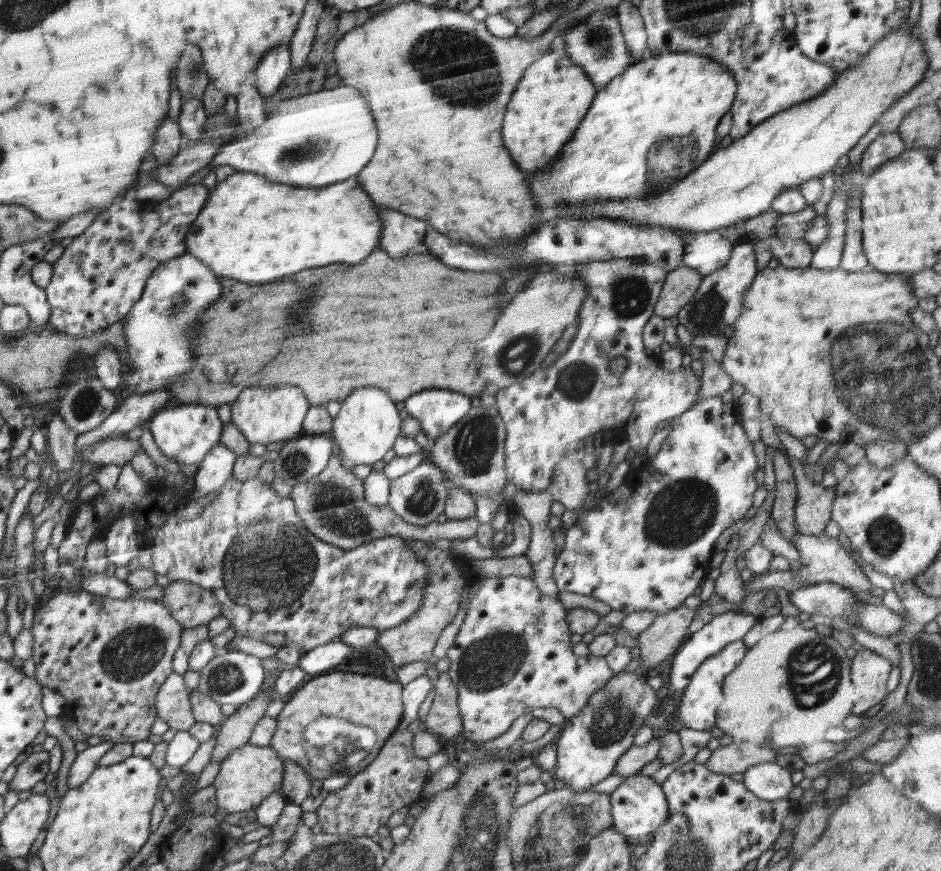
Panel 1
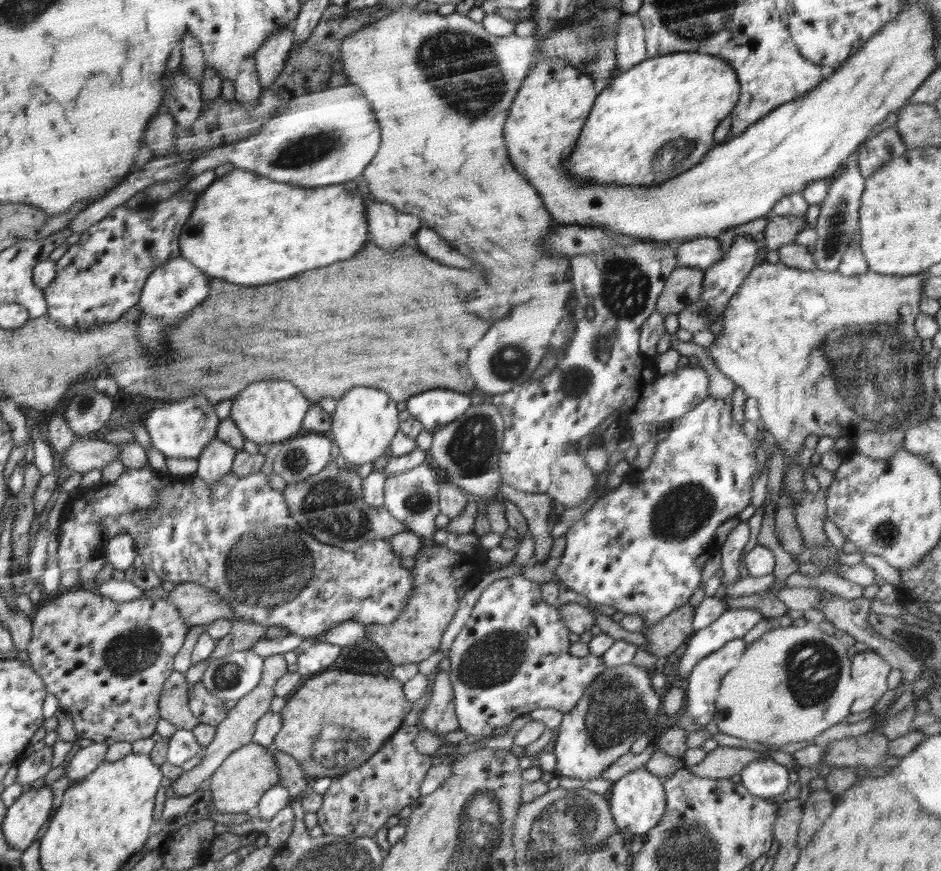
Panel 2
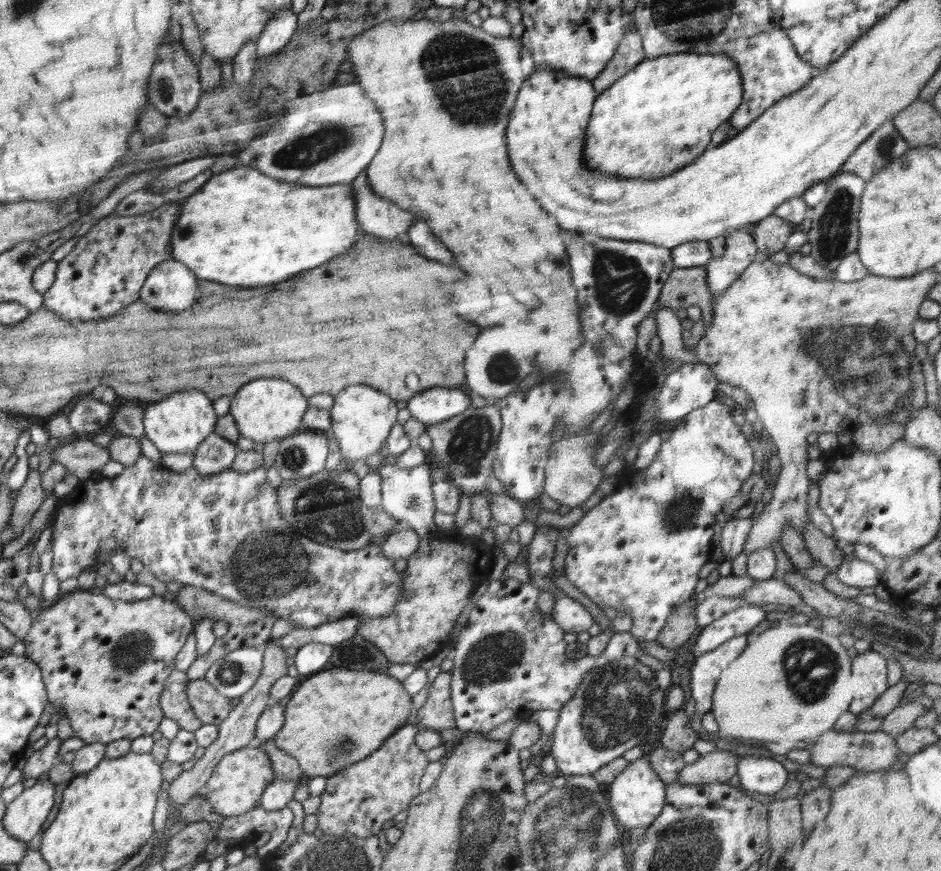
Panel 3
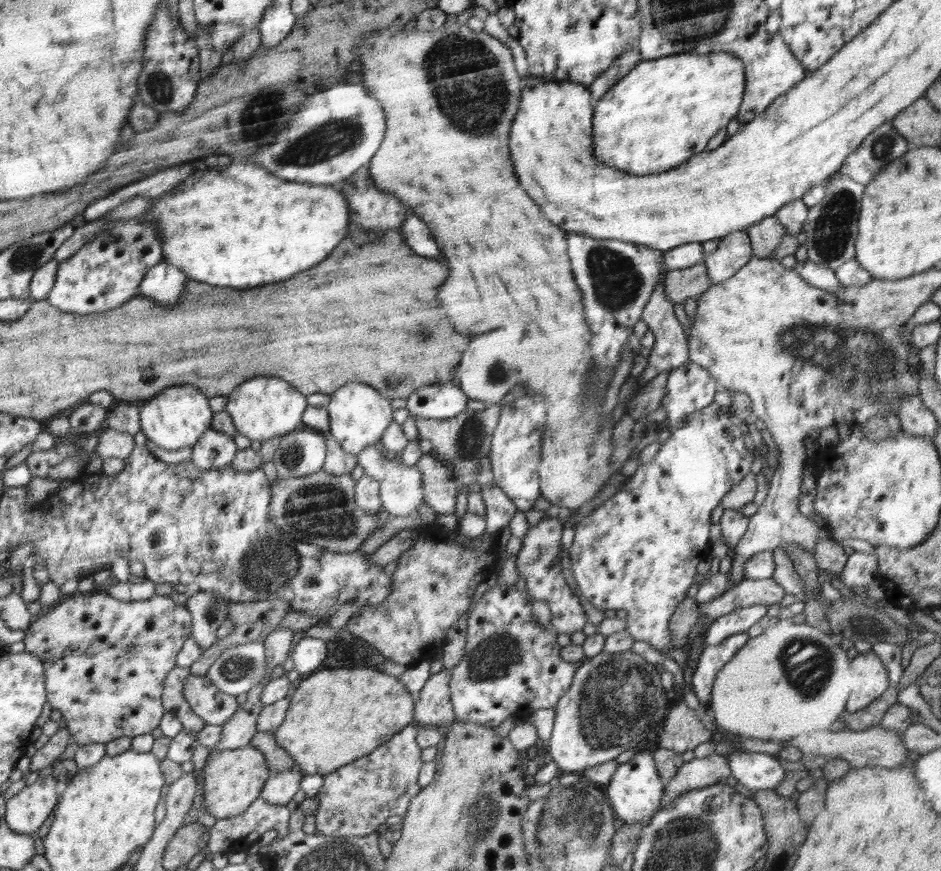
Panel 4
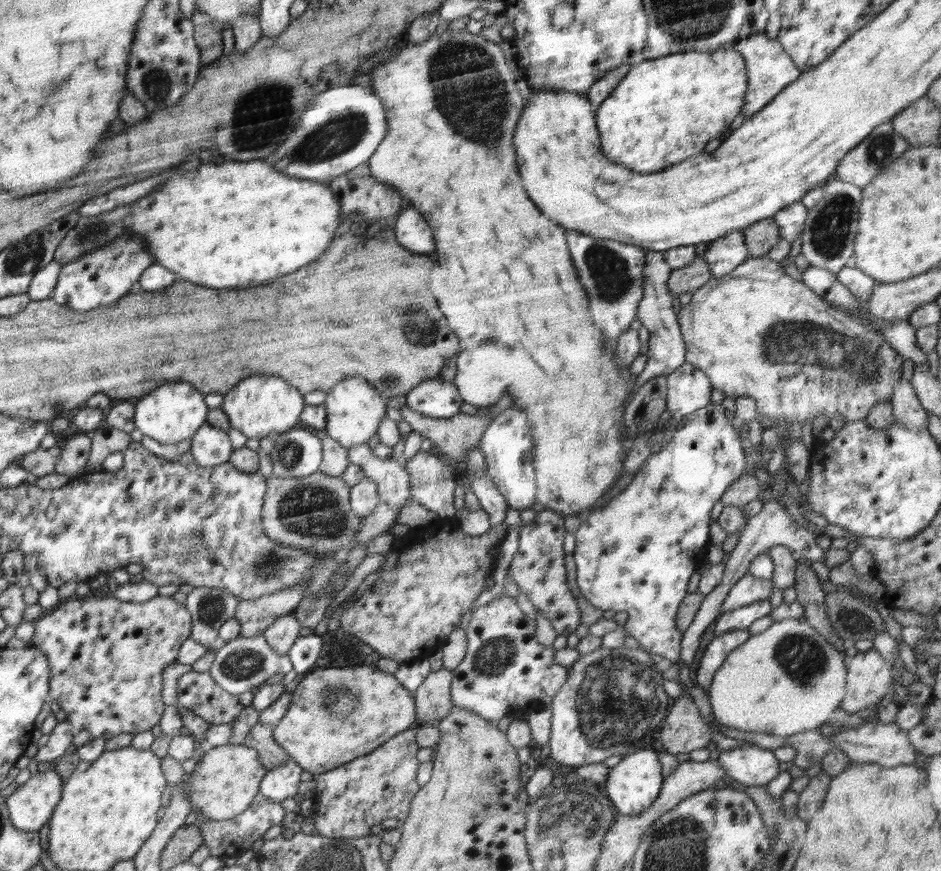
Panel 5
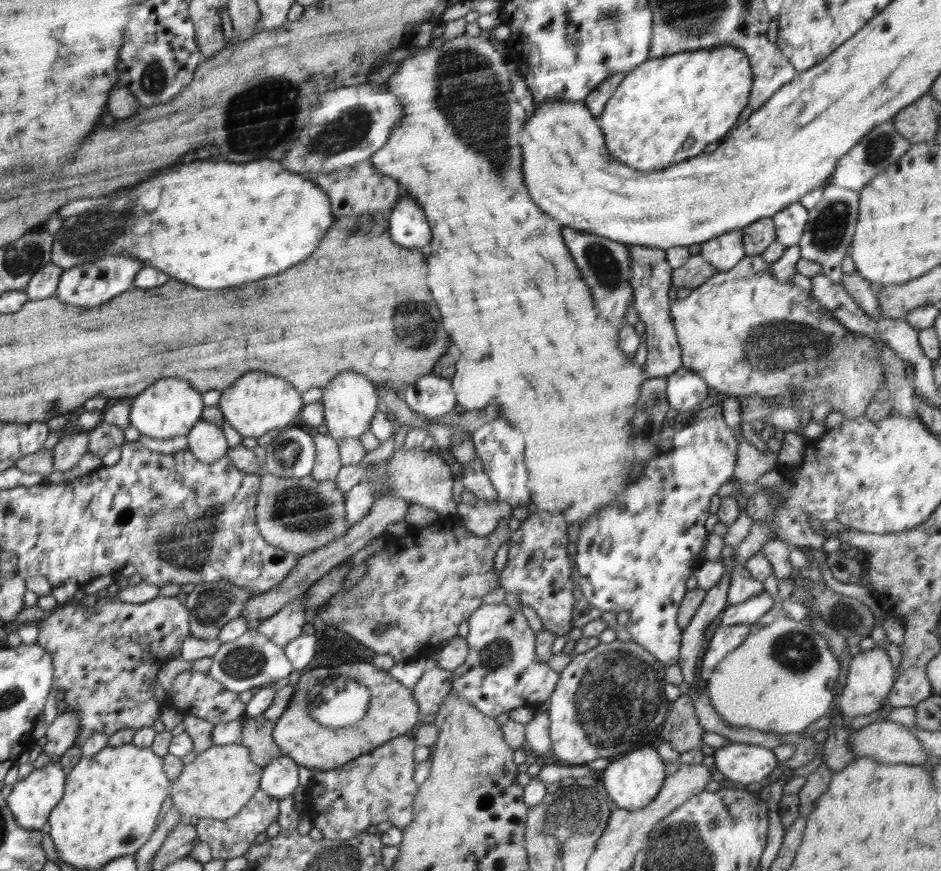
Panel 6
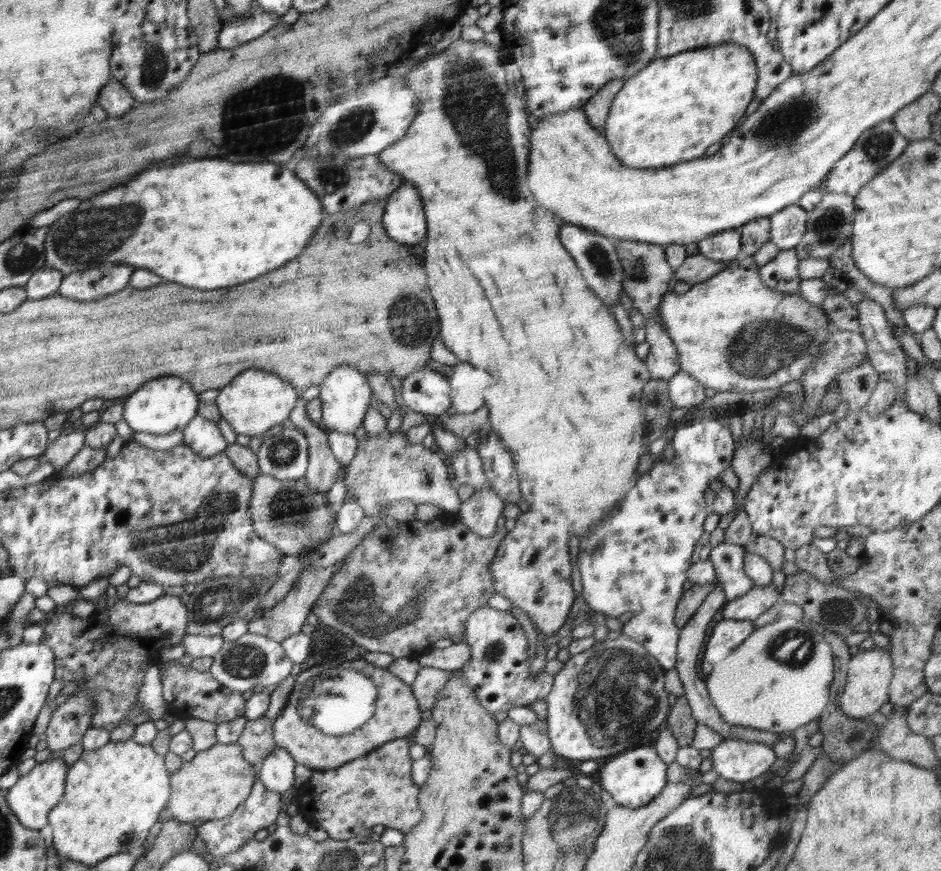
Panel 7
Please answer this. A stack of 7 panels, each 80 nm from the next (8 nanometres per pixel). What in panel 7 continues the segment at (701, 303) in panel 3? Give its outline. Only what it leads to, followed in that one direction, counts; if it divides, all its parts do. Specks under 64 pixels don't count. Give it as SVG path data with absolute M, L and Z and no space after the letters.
M700 253L686 257L684 262L677 268L675 276L677 280L688 282L688 284L695 285L699 282L707 281L715 274L722 272L727 267L727 263L721 263Z

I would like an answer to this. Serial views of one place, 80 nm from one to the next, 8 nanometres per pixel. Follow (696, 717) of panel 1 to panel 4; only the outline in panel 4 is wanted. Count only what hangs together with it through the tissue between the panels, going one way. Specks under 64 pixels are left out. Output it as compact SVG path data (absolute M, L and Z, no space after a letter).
M743 632L733 634L731 637L721 640L718 644L704 647L697 669L692 677L693 691L704 708L710 704L711 690L716 675L736 652L748 642L748 639L748 633Z

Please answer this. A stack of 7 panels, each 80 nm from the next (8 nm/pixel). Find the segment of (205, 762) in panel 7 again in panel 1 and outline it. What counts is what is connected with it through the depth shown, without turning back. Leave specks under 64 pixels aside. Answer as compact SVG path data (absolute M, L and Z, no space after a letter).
M246 743L242 748L229 753L221 762L220 770L213 782L217 808L223 808L227 814L258 808L266 797L282 790L285 772L286 767L283 765L282 758L272 747Z

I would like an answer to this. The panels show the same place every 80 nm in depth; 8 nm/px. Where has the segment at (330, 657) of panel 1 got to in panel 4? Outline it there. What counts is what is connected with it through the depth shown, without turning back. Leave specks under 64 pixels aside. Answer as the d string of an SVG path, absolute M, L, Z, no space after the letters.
M302 637L296 647L289 654L292 658L293 669L299 674L310 675L320 666L320 663L326 658L328 648L326 643L319 638Z

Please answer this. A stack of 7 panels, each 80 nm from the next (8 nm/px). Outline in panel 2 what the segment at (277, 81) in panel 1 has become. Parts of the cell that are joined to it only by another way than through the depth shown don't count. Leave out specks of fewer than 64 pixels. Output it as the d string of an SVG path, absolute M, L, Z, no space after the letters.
M292 22L282 30L271 32L255 52L258 82L262 89L270 88L283 69L287 52L290 52L291 46L295 43L294 26L295 22Z

